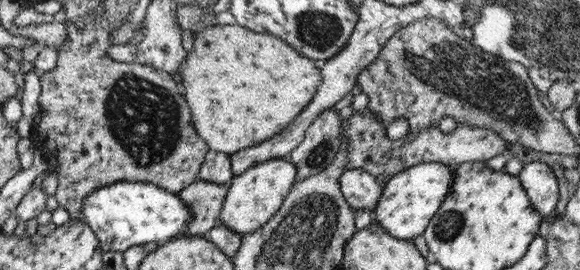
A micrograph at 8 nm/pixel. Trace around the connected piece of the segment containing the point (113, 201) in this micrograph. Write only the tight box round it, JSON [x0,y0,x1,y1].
[81,182,191,252]

